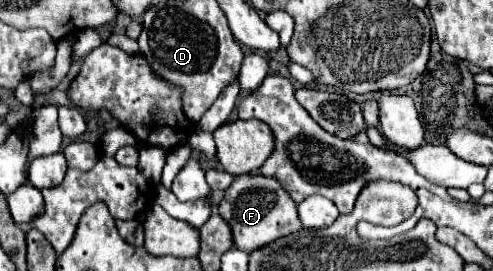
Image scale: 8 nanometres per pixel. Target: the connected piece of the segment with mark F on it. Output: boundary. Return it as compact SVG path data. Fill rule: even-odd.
M239 175L225 191L219 203L219 215L231 225L235 245L247 253L263 243L271 243L279 237L299 231L303 225L297 217L297 205L291 195L275 177L265 175Z

